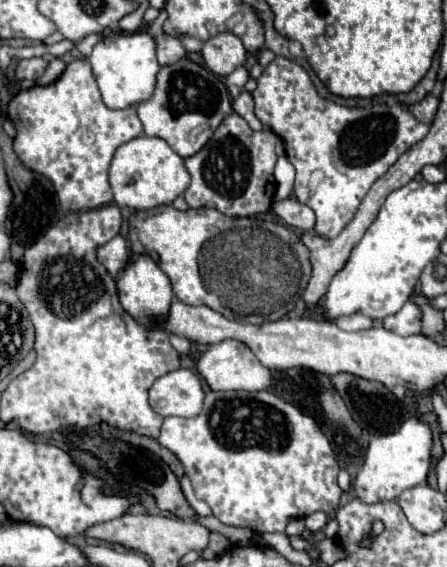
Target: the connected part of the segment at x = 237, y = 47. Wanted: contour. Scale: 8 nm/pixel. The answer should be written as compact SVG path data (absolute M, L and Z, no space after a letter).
M219 33L203 43L201 55L205 59L205 65L215 75L229 75L235 67L245 65L247 51L243 47L243 41L233 33Z

